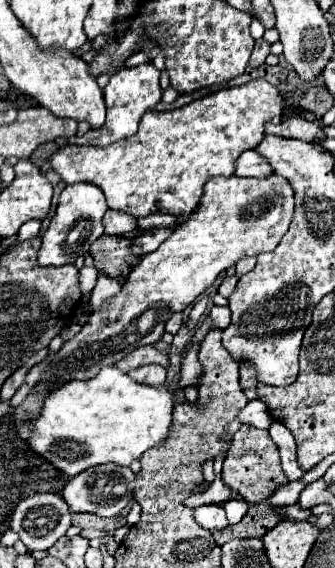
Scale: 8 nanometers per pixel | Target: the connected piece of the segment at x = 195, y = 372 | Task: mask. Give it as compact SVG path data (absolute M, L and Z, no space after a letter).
M196 343L194 347L188 349L188 355L182 363L182 375L180 375L178 387L194 385L194 383L198 383L200 377L202 377L202 365L198 363L198 343Z

